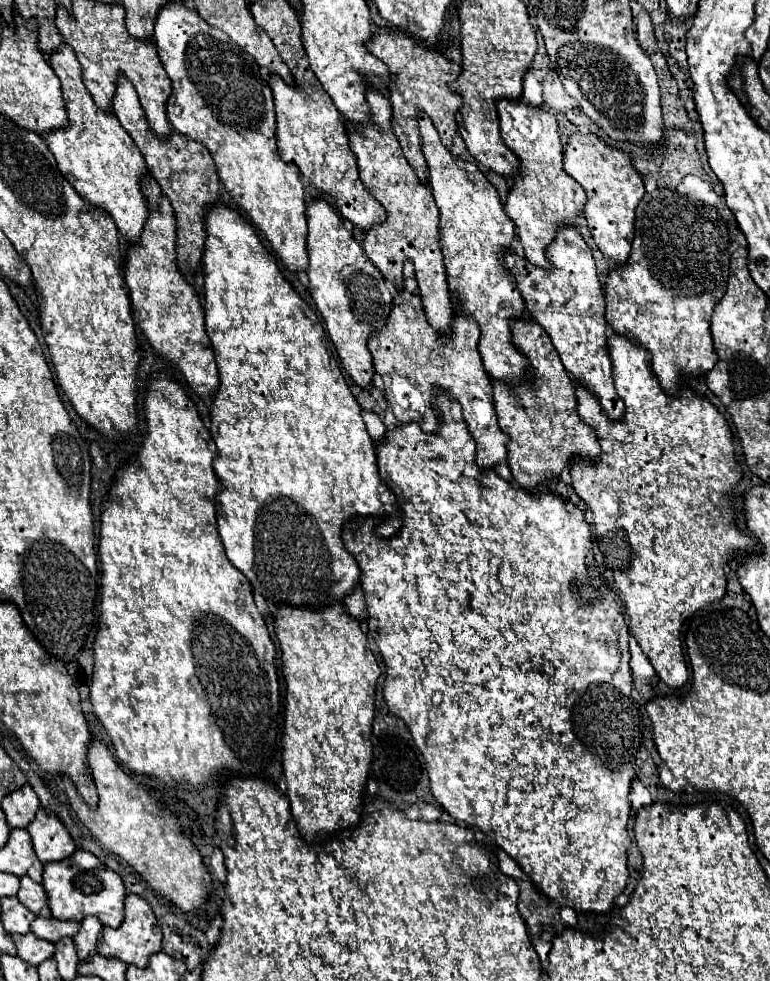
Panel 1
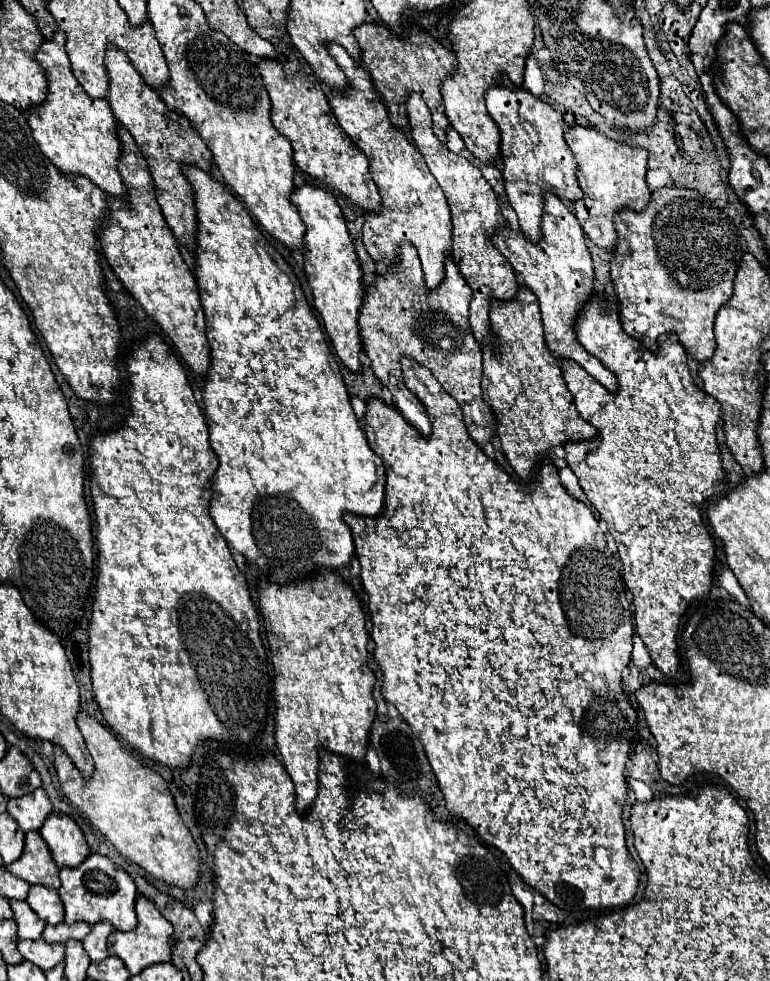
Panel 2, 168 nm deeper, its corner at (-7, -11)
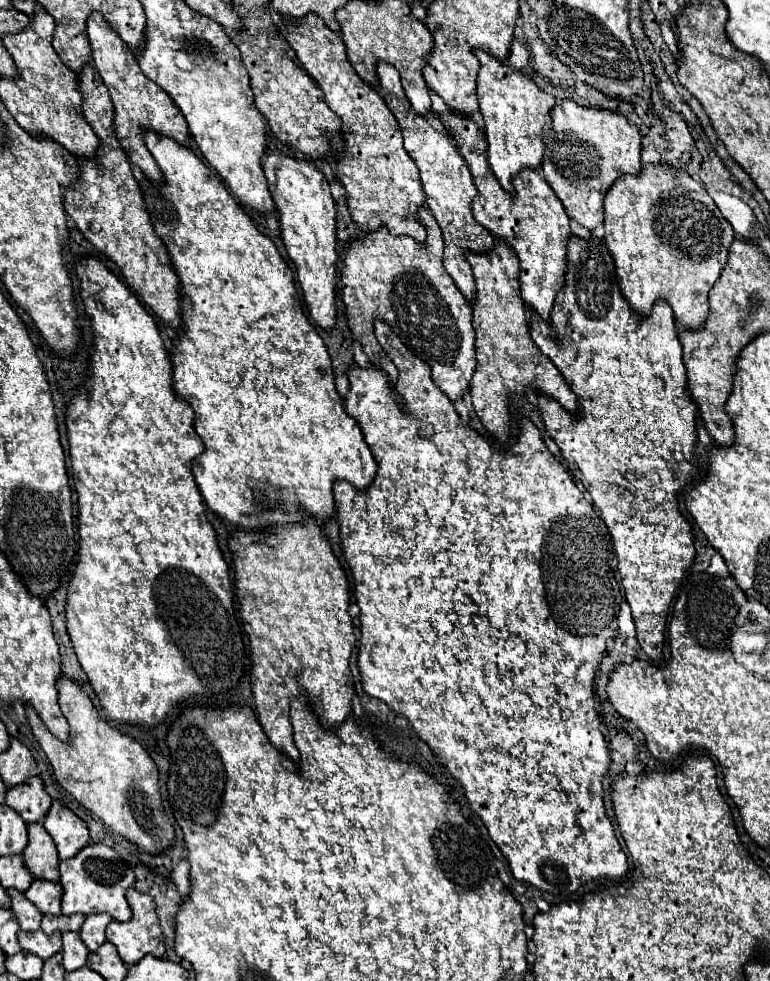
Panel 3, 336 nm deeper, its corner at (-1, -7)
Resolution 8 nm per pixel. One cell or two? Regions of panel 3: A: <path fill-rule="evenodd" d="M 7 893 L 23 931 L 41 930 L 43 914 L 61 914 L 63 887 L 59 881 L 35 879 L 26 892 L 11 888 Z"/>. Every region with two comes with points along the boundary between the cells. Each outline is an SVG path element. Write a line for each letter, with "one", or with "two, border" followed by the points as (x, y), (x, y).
A: two, border (25, 892), (24, 895), (43, 913)

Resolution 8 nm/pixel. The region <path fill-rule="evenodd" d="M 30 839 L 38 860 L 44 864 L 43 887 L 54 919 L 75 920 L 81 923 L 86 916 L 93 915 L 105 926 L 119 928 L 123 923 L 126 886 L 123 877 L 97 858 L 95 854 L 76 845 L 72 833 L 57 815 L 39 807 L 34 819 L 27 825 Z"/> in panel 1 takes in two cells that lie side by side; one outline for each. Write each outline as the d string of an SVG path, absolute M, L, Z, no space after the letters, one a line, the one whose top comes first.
M39 807L36 816L27 825L27 831L37 858L44 865L65 860L80 847L63 821L53 811L43 807Z
M79 847L73 855L53 863L46 863L43 870L43 887L54 919L75 920L81 923L86 916L93 915L105 926L119 928L123 923L126 886L123 877L97 858L95 854Z

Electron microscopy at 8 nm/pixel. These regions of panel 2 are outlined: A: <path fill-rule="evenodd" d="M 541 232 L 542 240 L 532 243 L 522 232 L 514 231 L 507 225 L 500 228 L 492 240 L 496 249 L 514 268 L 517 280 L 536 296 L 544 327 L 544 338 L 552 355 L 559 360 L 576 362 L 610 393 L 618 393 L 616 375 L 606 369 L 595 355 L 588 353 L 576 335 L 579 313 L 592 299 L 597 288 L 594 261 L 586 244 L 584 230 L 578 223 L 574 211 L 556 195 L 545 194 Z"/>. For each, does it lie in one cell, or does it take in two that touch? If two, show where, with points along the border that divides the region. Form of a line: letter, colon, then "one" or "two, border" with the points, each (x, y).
A: one

